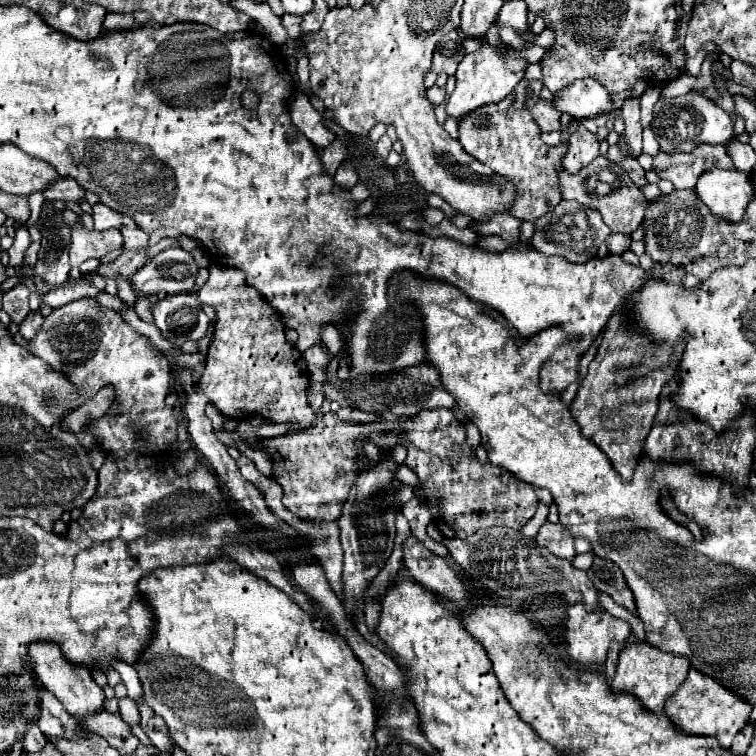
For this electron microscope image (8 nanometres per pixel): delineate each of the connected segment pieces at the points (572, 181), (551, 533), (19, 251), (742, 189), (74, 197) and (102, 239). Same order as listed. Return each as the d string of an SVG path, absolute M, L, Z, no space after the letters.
M602 167L594 173L582 169L576 175L562 171L560 173L560 187L562 187L564 199L576 199L584 207L598 209L604 217L604 223L616 233L630 235L644 219L644 211L646 211L648 201L646 201L644 193L632 183L632 179L628 179L628 175L616 175L612 171L602 171Z
M544 521L544 525L538 529L538 535L534 537L538 547L548 549L550 553L562 557L562 559L572 559L574 557L574 537L566 533L566 529L560 523L550 523Z
M20 225L16 229L16 235L14 235L14 241L11 248L7 251L9 255L9 265L20 265L22 259L24 259L24 253L26 253L28 247L30 247L30 234L26 225Z
M710 169L698 179L696 193L712 213L720 215L728 223L738 223L754 199L754 185L748 173Z
M58 177L58 181L54 181L54 185L48 185L42 195L48 199L48 201L54 201L54 199L60 199L60 201L74 201L78 203L80 199L84 199L84 189L80 187L78 191L78 183L70 177Z
M64 209L60 213L64 217L64 225L72 231L72 243L70 243L70 265L72 267L80 267L82 261L86 259L100 259L106 253L120 249L122 247L122 235L118 233L118 229L108 229L108 231L96 231L96 229L86 229L76 227L78 215L70 209Z

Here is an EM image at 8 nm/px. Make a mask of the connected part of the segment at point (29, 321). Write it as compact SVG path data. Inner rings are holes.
M40 311L28 313L28 317L20 323L20 335L30 341L30 337L34 337L34 333L38 333L38 329L42 329L42 321L44 321L44 315Z

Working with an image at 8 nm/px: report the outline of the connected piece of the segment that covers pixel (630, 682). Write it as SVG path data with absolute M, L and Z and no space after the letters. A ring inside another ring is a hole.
M634 641L630 645L624 645L624 649L620 651L616 675L612 679L612 689L628 691L628 693L636 695L648 711L662 713L666 697L670 693L674 693L678 689L678 685L686 679L688 669L690 669L688 657L664 653L656 645L650 645L648 641Z

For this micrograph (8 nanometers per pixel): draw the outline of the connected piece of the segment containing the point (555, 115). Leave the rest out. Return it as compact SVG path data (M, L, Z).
M540 99L534 109L534 121L538 123L538 127L542 131L560 131L560 113L554 109L554 105L550 105L548 99Z

